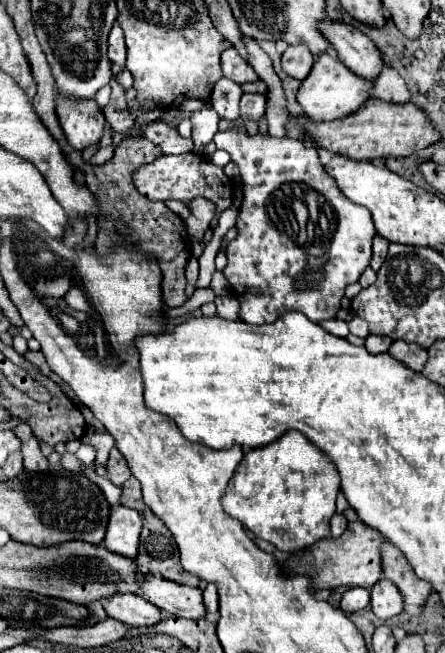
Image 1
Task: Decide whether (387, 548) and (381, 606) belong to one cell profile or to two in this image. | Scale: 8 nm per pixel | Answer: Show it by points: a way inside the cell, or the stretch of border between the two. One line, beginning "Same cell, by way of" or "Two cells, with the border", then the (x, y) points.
Two cells, with the border (382, 576), (394, 582), (402, 593), (403, 611)

